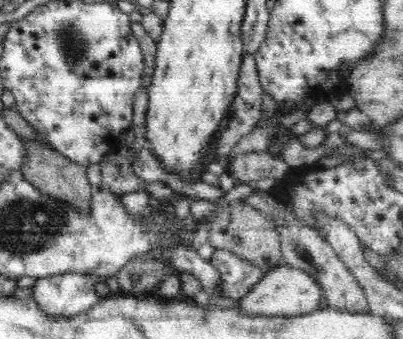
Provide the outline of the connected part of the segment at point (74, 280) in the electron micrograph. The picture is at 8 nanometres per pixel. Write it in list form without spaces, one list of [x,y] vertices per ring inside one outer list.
[[[74,272],[38,278],[32,285],[33,296],[28,300],[34,300],[46,314],[56,319],[57,317],[76,317],[101,300],[100,295],[94,289],[94,284],[95,282],[88,275]]]

